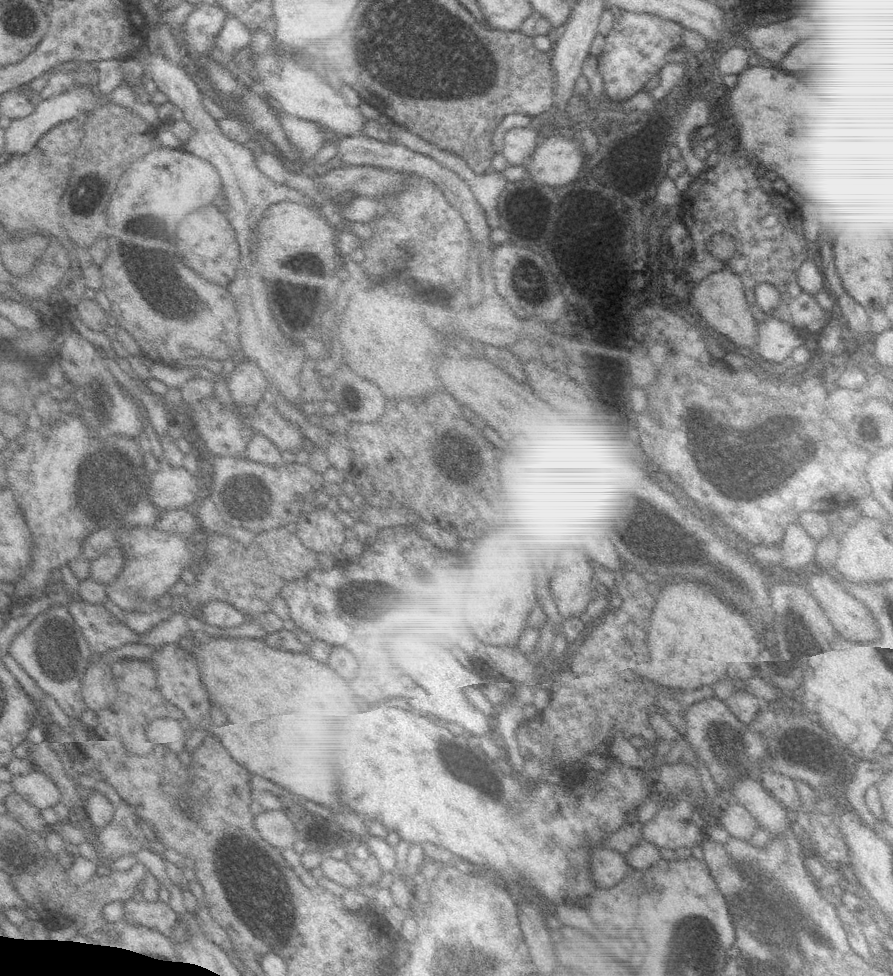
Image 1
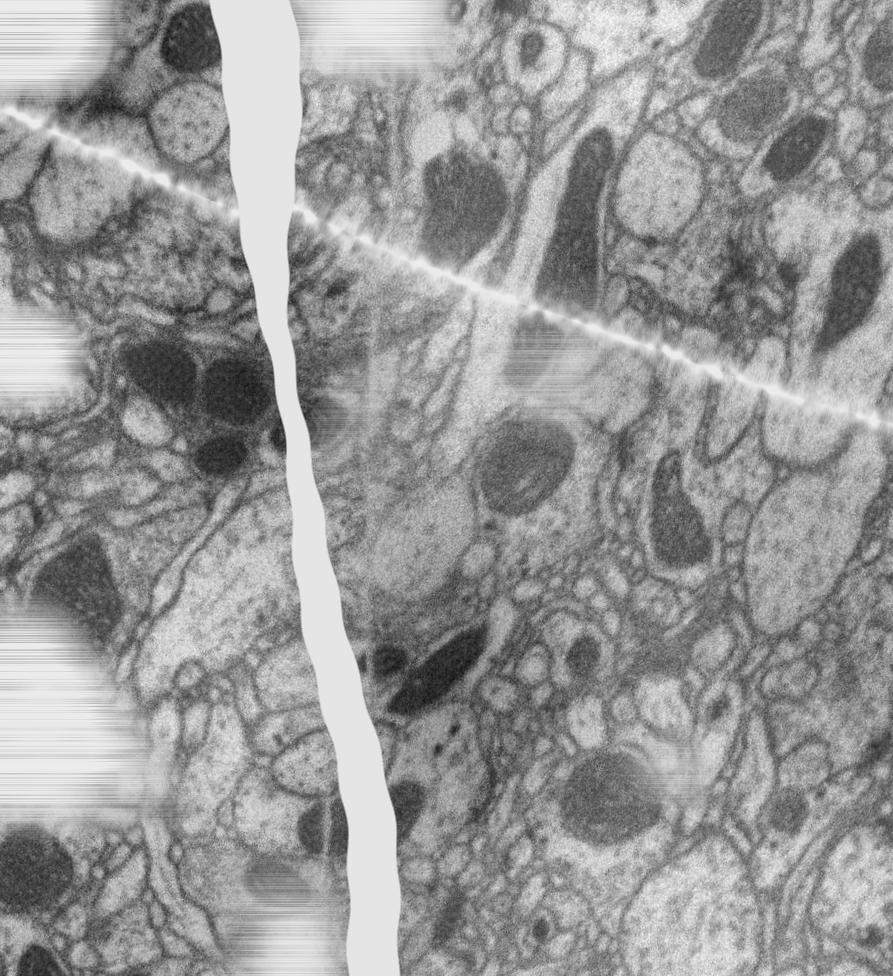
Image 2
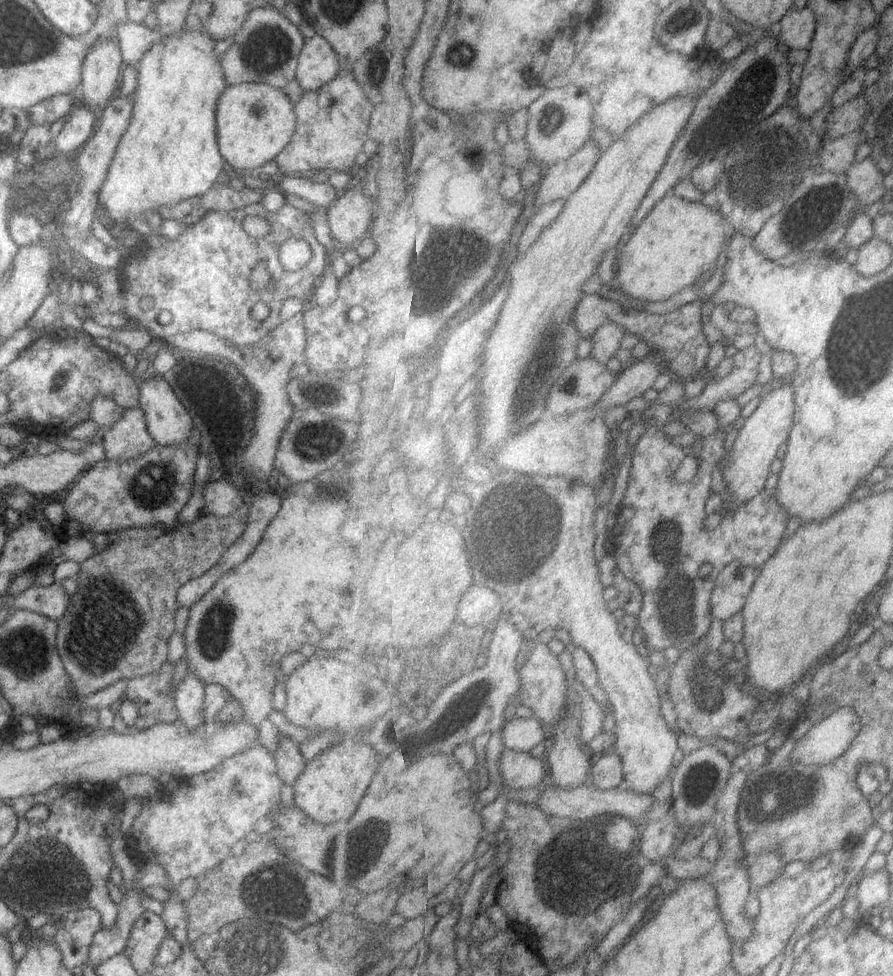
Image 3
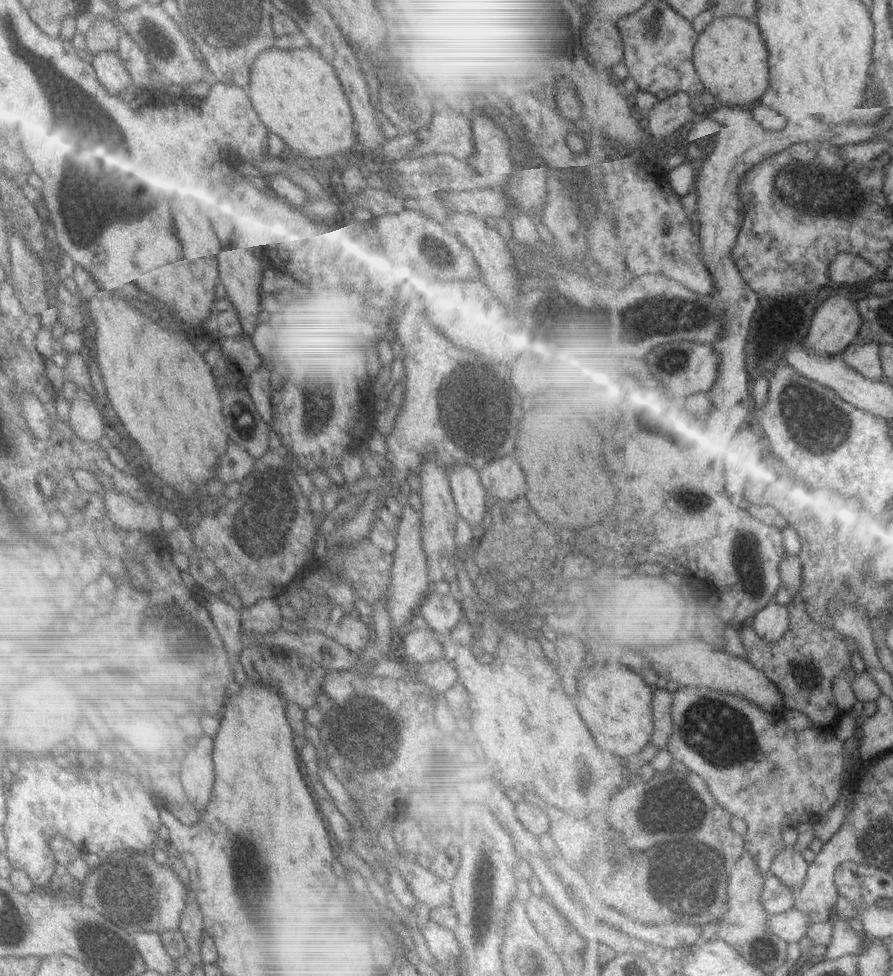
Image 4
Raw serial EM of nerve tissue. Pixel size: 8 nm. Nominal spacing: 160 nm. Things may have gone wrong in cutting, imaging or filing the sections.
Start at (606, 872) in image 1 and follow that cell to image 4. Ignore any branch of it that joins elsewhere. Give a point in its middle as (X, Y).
(109, 68)

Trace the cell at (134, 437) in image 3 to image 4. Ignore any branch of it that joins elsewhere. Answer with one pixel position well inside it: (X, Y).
(867, 358)

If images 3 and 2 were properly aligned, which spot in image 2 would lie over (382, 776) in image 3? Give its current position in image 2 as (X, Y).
(404, 743)

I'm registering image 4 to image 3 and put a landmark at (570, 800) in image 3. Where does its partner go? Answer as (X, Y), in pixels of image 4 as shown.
(387, 669)

